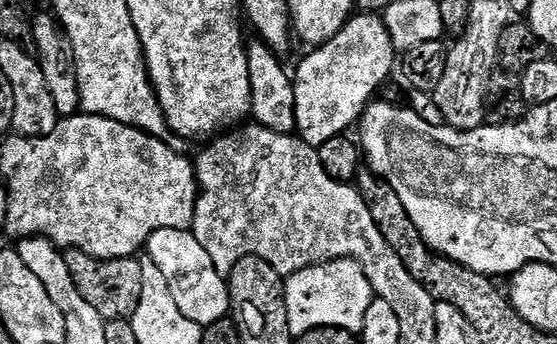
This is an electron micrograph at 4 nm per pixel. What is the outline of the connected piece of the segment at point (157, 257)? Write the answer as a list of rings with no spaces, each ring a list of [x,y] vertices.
[[[160,230],[149,237],[148,261],[155,264],[161,278],[167,280],[167,288],[175,300],[175,308],[202,328],[213,328],[225,313],[231,310],[231,295],[226,279],[215,268],[207,248],[197,242],[189,230]]]

